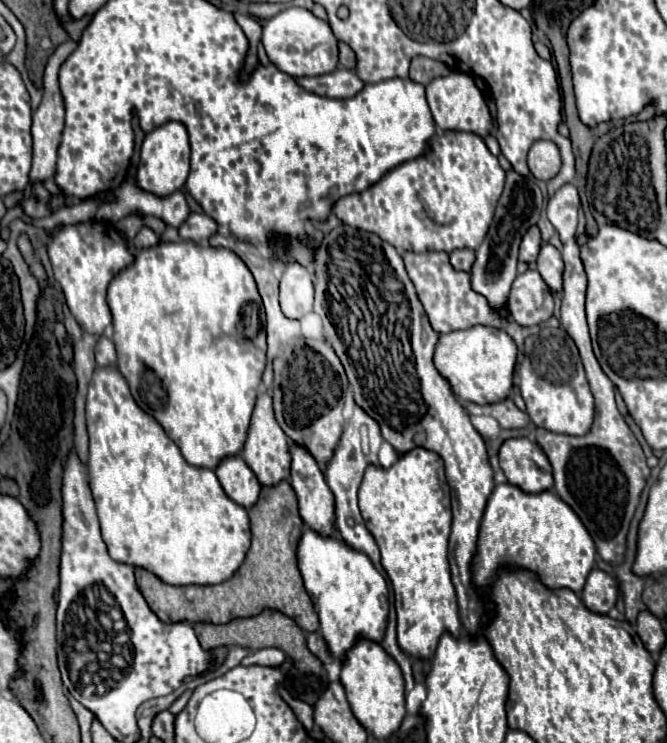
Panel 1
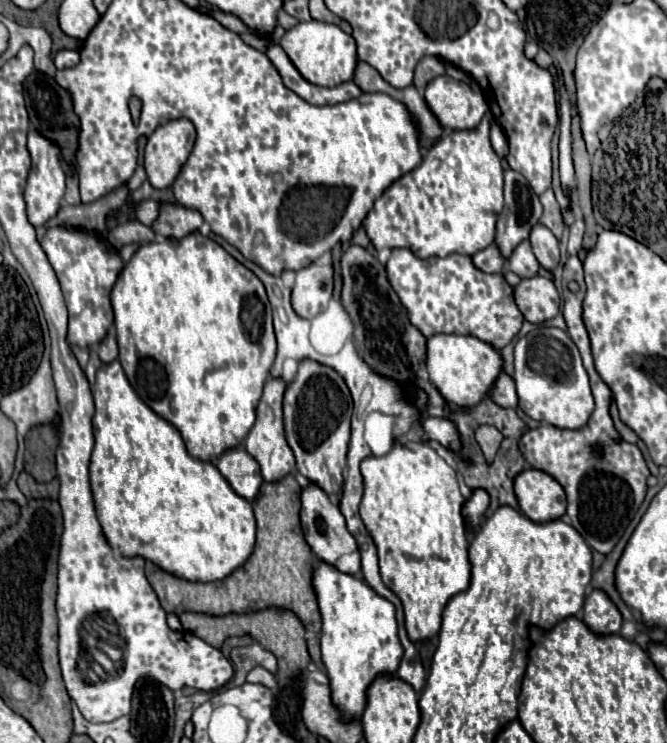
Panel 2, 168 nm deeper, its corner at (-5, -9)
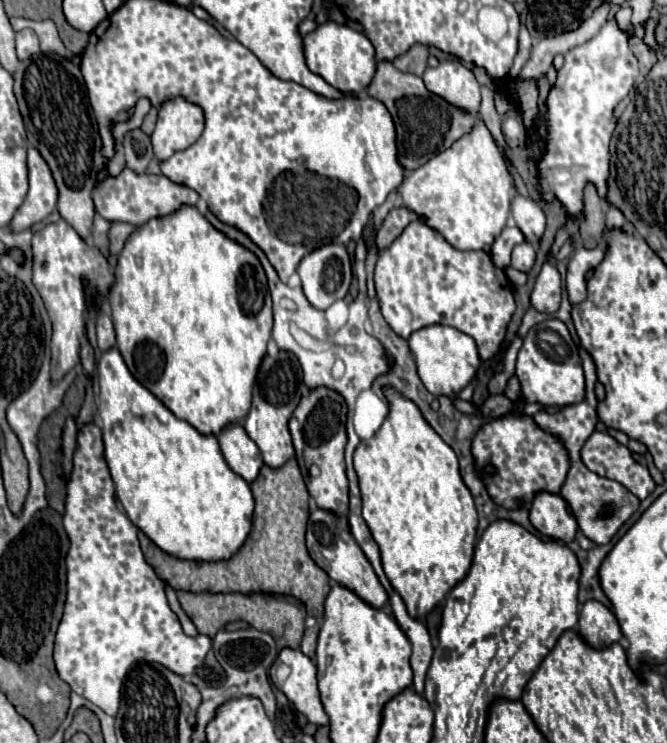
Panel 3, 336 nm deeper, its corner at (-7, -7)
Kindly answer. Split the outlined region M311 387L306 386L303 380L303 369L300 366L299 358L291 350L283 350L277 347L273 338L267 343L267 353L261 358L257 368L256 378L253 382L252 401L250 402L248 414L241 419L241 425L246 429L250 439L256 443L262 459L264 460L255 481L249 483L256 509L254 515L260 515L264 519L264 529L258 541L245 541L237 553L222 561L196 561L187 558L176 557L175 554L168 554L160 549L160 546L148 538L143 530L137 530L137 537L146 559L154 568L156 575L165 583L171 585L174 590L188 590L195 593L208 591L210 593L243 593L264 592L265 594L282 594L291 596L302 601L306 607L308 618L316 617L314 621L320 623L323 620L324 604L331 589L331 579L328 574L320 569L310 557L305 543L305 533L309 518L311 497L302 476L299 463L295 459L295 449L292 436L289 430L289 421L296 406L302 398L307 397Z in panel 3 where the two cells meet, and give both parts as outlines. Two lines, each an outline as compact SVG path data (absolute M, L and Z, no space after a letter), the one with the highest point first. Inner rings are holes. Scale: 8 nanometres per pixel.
M273 338L267 343L267 353L261 358L257 368L256 378L253 382L252 401L248 414L241 419L241 425L246 429L250 439L256 443L264 464L277 469L288 458L295 458L295 449L289 430L289 421L296 406L302 398L307 397L311 387L306 386L303 380L303 369L299 358L291 350L277 347Z
M288 458L288 461L277 469L263 465L256 480L249 485L256 499L254 515L260 515L264 519L264 529L258 541L245 541L236 554L222 561L196 561L164 552L143 533L143 530L137 530L146 562L154 568L160 580L170 584L174 590L195 593L264 592L291 596L304 603L308 618L316 617L314 621L320 623L323 620L324 604L332 582L328 574L314 563L305 543L312 500L299 463L295 458Z

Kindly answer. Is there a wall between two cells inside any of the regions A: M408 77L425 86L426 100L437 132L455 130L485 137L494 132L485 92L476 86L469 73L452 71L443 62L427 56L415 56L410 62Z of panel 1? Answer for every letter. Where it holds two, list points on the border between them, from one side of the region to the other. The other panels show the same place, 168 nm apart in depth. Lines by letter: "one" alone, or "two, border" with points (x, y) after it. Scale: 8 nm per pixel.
A: two, border (451, 71), (434, 77), (424, 85)

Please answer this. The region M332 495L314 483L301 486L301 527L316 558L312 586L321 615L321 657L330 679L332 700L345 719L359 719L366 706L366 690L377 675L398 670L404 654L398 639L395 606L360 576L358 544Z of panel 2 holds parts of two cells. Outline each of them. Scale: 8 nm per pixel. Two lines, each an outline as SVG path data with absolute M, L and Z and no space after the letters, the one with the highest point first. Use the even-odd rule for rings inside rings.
M304 483L301 486L301 527L304 538L312 548L316 560L325 561L329 565L334 565L342 573L361 574L360 558L358 544L356 544L353 535L348 531L346 520L342 515L336 501L332 495L326 492L314 483Z
M316 560L313 568L312 586L317 597L321 615L321 657L325 674L330 679L332 700L338 705L345 719L359 719L366 706L366 690L377 675L391 675L398 670L404 654L398 639L398 624L395 606L370 587L359 574L342 573L325 561Z

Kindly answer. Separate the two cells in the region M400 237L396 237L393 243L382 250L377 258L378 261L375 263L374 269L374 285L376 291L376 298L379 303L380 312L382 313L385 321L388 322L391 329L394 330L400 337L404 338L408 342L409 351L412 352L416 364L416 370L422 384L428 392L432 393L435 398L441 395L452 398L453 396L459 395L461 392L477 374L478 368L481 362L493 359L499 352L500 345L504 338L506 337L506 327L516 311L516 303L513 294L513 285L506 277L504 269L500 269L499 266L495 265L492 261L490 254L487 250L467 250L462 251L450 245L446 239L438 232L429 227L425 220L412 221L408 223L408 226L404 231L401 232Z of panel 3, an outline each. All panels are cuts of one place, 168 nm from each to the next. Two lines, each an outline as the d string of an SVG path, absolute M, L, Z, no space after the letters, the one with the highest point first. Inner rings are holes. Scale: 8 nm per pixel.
M414 220L411 223L408 223L406 229L404 229L401 233L400 237L396 237L389 247L386 247L380 252L379 257L377 258L378 261L375 263L374 285L376 285L376 298L379 303L380 312L382 313L385 321L388 322L388 325L390 325L394 332L406 340L410 337L410 334L413 333L413 331L421 329L422 327L428 327L428 325L440 324L454 327L454 329L458 329L458 331L462 331L462 333L466 333L466 335L472 337L472 340L476 342L477 353L480 356L481 362L493 359L499 352L501 347L500 345L506 337L506 327L508 327L508 324L512 319L512 315L515 314L514 311L516 311L517 307L513 294L514 287L508 280L508 277L506 277L505 270L500 269L499 266L495 265L495 262L492 261L492 258L487 250L462 251L456 249L456 247L450 245L450 243L448 243L448 241L446 241L446 239L444 239L438 231L435 231L432 227L429 227L428 224L425 223L425 220Z
M428 325L410 334L407 339L409 351L412 352L416 370L422 384L435 398L441 395L452 398L459 395L477 374L481 365L476 342L472 337L446 325Z

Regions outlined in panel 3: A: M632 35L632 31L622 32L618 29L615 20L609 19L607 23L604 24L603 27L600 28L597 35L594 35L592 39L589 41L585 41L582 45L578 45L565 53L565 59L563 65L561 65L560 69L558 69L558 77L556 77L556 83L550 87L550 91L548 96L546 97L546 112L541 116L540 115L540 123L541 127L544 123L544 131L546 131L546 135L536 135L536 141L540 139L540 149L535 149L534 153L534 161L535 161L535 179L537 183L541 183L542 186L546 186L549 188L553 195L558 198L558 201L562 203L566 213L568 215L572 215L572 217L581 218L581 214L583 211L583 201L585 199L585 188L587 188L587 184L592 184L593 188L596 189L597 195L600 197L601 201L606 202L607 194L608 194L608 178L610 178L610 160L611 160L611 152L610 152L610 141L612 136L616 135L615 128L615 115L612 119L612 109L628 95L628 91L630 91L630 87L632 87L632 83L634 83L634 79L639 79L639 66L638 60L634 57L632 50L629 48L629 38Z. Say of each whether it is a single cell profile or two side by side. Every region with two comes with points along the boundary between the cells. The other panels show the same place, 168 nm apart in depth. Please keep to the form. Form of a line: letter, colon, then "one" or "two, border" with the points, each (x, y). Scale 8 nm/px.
A: one

